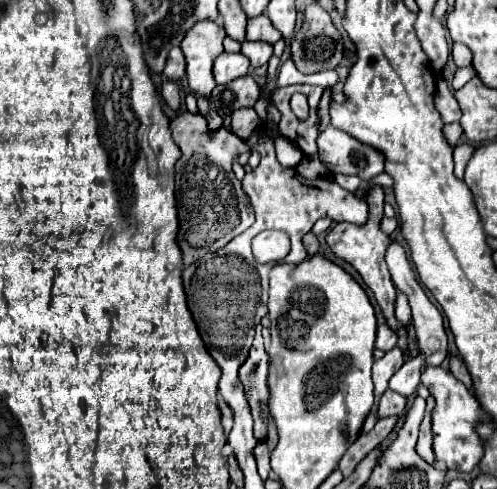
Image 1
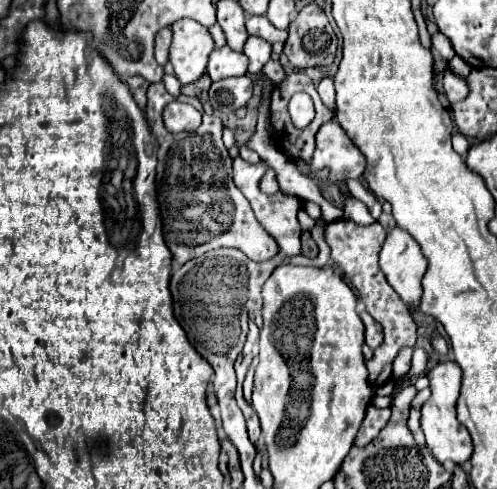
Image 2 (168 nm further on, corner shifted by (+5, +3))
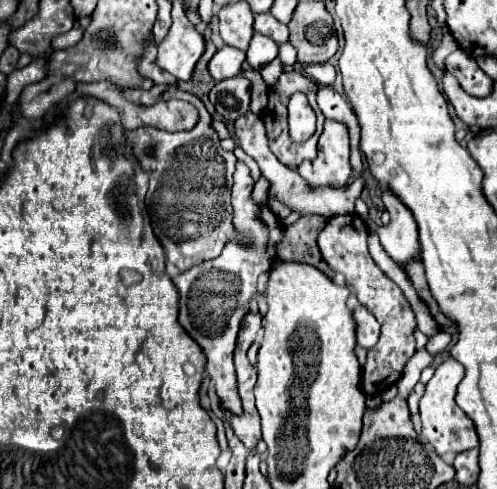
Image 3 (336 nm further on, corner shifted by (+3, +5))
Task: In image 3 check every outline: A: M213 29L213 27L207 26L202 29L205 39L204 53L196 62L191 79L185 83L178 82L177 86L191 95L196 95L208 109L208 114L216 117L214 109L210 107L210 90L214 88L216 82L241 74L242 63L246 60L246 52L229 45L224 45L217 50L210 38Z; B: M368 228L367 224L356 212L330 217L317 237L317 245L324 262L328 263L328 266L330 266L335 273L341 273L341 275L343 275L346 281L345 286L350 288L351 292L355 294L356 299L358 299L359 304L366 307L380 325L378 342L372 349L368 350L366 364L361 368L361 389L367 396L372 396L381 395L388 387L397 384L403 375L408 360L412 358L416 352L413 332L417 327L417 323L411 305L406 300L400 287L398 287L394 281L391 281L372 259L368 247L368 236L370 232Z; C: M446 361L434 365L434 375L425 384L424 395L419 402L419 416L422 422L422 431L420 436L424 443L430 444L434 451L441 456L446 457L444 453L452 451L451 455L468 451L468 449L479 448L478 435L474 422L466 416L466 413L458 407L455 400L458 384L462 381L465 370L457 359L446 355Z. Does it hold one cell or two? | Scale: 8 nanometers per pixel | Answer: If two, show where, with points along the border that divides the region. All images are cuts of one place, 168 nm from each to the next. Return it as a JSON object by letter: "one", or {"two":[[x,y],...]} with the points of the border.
{"A":{"two":[[216,49],[207,62],[208,72],[216,81]]},"B":"one","C":"one"}

